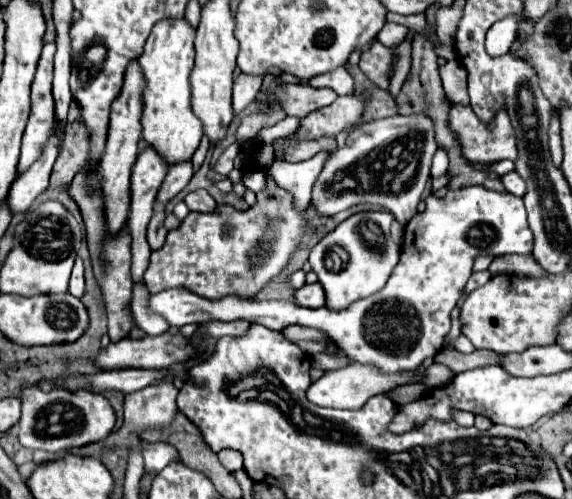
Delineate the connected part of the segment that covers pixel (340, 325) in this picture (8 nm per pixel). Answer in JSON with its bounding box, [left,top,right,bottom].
[148,186,532,374]

